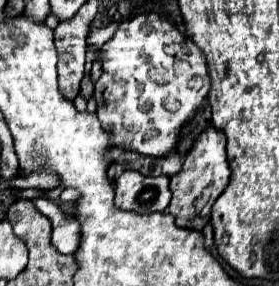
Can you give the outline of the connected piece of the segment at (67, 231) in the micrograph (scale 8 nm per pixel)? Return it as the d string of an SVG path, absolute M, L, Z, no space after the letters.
M35 197L33 203L53 223L53 245L61 253L75 253L81 237L81 223L77 223L77 217L65 215L61 205L47 197Z

